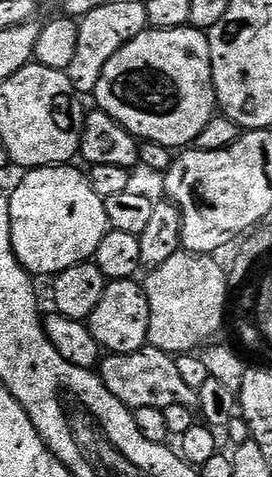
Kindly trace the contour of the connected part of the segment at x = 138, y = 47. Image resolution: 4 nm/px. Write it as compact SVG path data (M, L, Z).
M189 25L177 27L176 29L168 29L167 31L156 31L153 29L142 31L132 41L128 41L128 45L124 45L118 53L113 54L112 59L108 61L108 65L104 65L104 73L100 73L100 81L96 85L92 99L93 102L98 102L95 103L97 110L108 113L108 117L116 120L135 139L147 143L159 143L169 149L189 148L193 144L194 139L200 137L200 129L204 129L204 125L208 125L208 121L216 114L214 82L212 81L212 61L210 60L210 41L207 32L198 31Z

